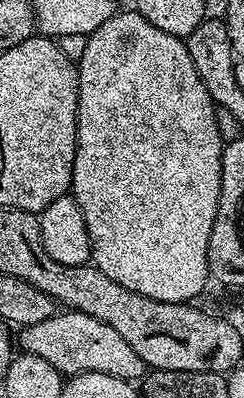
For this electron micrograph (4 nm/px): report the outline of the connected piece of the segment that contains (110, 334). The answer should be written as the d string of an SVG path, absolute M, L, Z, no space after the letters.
M74 310L64 311L43 323L25 326L19 333L19 346L28 353L48 359L59 373L71 377L81 373L100 373L138 381L148 371L136 351L108 324Z

